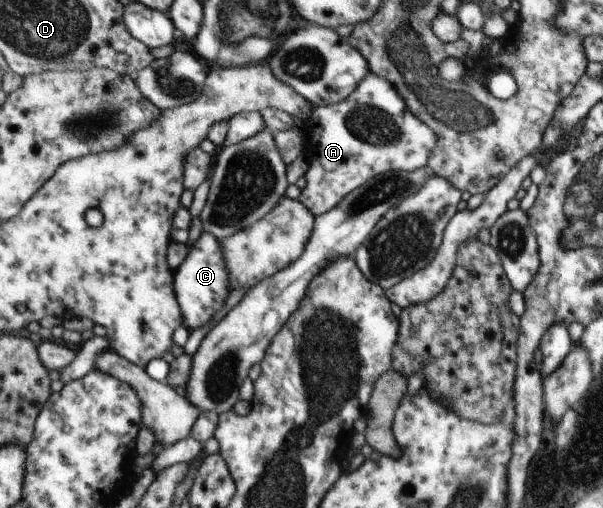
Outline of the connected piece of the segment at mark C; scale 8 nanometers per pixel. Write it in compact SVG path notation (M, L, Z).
M205 233L193 245L188 259L176 271L176 290L178 301L184 311L184 322L189 333L211 318L225 306L225 300L233 288L230 286L230 274L226 265L222 244L214 234Z

